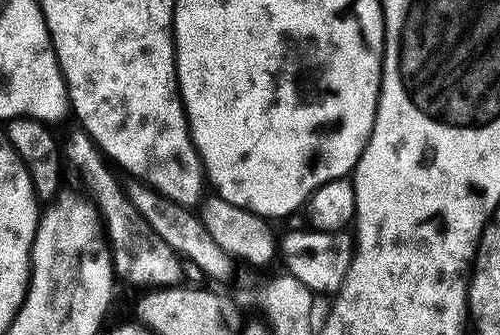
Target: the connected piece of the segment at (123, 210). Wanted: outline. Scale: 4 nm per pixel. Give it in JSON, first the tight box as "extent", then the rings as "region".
{"extent":[61,129,182,287],"region":[[[76,129],[61,147],[64,162],[78,171],[84,189],[94,195],[93,203],[100,222],[105,230],[105,239],[111,255],[112,269],[116,276],[143,287],[171,287],[182,278],[182,262],[167,243],[149,227],[143,216],[133,207],[126,193],[111,171],[112,166],[106,161],[102,150],[82,129]]]}

